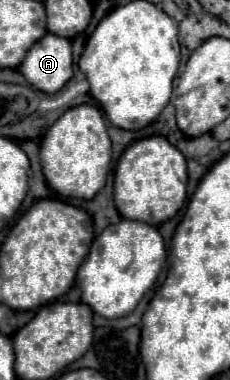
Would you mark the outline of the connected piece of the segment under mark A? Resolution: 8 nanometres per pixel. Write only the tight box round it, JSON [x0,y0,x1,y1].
[19,34,73,92]

